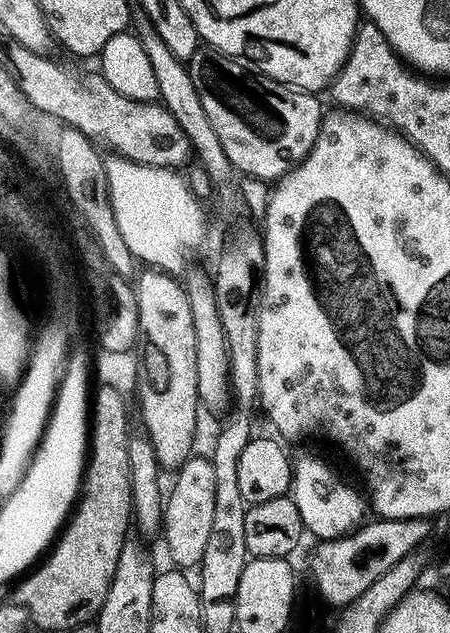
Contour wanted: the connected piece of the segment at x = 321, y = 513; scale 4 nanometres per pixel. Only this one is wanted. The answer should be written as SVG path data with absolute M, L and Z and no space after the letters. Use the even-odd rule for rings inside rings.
M316 456L295 457L290 495L298 506L298 514L302 514L305 529L311 535L313 532L316 538L335 540L338 536L346 536L365 519L366 500L357 488L351 488L326 461Z

